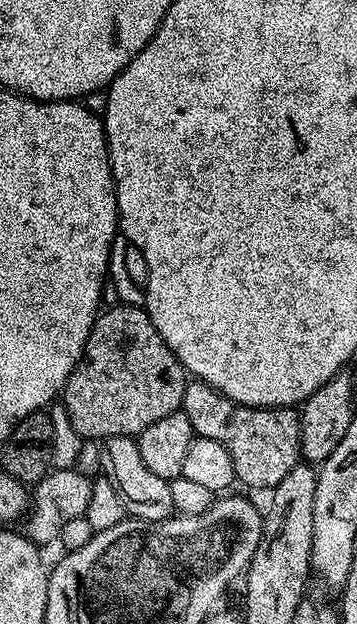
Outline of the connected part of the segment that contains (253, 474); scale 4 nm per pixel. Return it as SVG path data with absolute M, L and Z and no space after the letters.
M193 378L186 383L180 411L187 414L194 436L212 438L231 454L237 480L249 488L272 490L302 459L301 417L293 408L248 408Z

